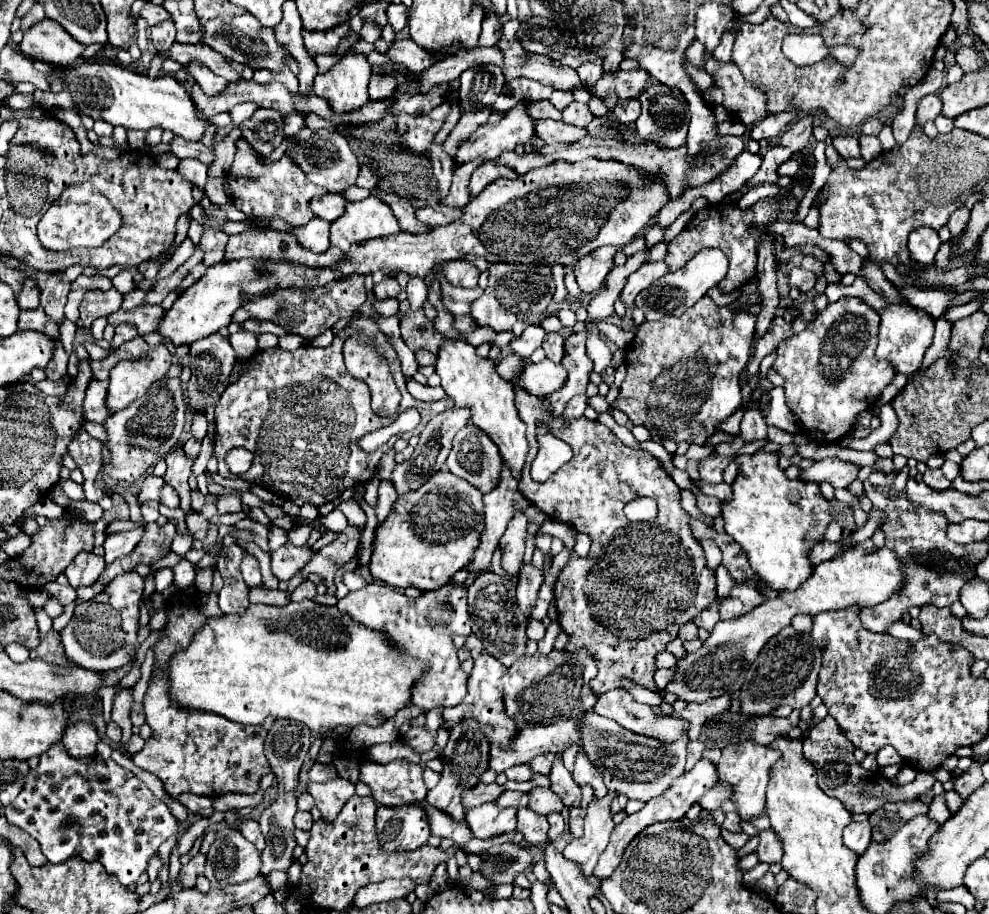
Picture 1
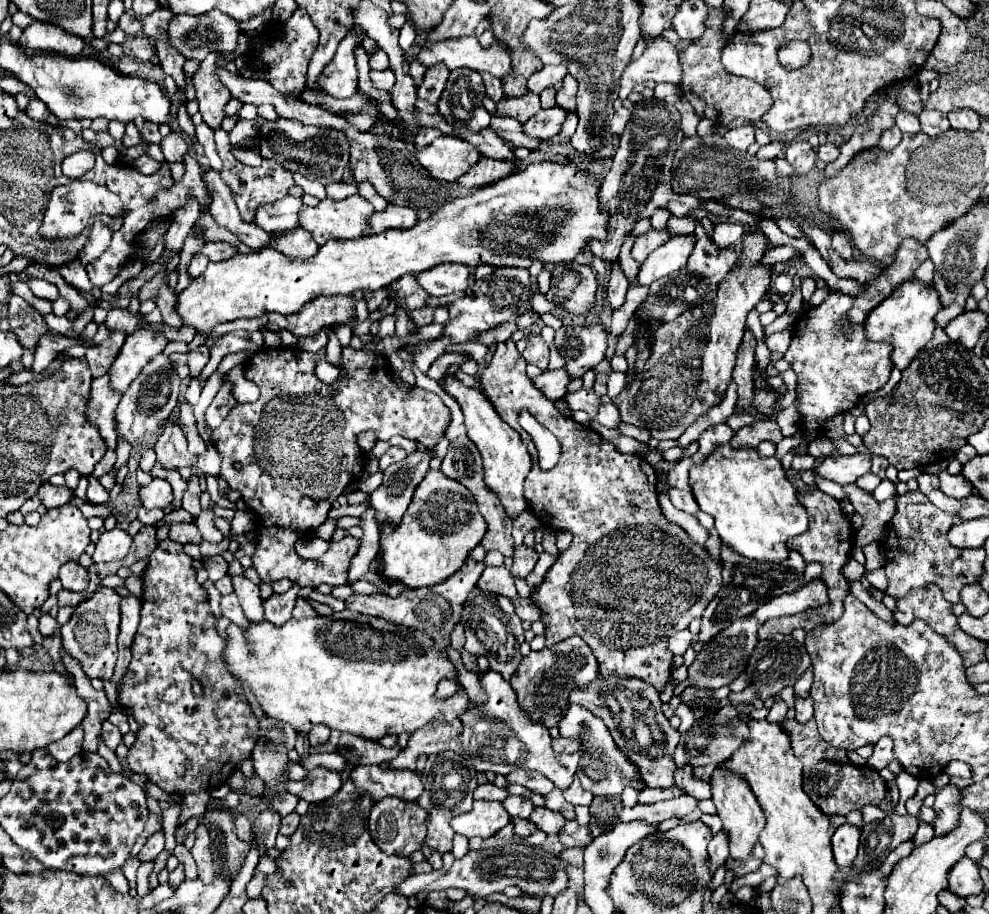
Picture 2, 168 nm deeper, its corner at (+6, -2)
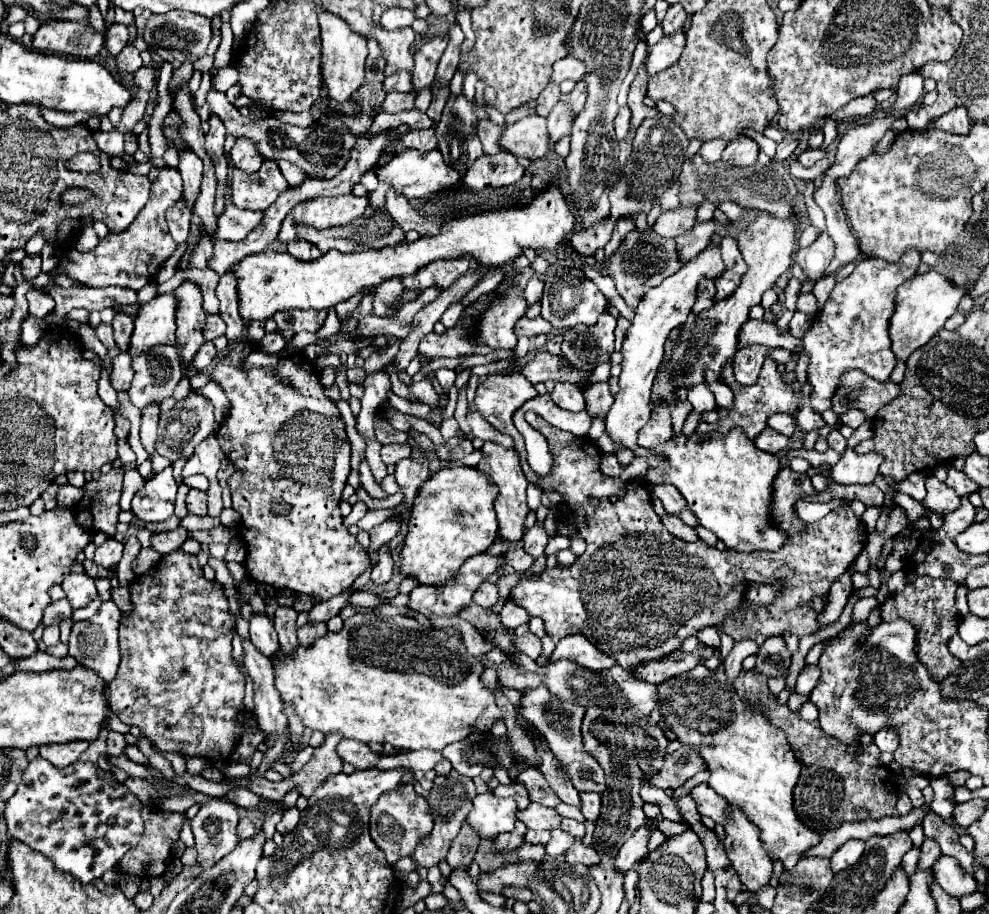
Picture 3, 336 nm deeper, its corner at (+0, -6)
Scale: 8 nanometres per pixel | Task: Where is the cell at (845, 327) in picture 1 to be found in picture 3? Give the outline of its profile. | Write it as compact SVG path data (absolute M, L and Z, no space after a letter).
M908 250L898 262L890 264L882 258L860 260L856 270L834 286L822 312L816 314L804 336L804 348L810 354L808 380L812 384L812 408L824 412L832 408L832 396L838 388L840 374L848 368L860 368L868 376L886 382L894 370L896 356L890 350L888 320L896 308L896 288L916 274L920 252Z

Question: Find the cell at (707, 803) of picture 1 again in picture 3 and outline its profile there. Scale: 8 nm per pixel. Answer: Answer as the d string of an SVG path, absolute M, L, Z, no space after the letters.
M638 828L638 832L620 848L616 860L614 860L614 870L618 868L618 872L628 872L632 868L634 862L638 862L642 856L646 856L646 844L648 844L648 838L652 834L652 828Z

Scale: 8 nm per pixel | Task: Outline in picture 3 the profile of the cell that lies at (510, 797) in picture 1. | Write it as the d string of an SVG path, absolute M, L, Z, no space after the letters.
M534 802L526 810L518 810L516 816L530 830L554 830L554 828L560 828L560 820L562 820L562 816L556 810L544 808Z

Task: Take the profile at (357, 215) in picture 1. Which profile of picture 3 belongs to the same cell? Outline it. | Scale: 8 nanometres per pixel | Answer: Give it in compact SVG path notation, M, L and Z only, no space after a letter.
M346 194L346 196L334 196L334 198L312 198L296 204L288 218L282 224L282 230L278 234L278 240L290 242L296 240L294 224L310 224L314 228L330 228L330 226L344 226L350 224L356 216L364 214L364 208L368 206L368 198Z

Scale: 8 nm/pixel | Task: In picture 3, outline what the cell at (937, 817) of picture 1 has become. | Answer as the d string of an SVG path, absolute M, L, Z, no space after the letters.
M910 848L908 854L904 854L902 858L902 868L906 870L906 876L910 876L912 872L916 872L916 864L918 864L918 856L920 856L920 848Z

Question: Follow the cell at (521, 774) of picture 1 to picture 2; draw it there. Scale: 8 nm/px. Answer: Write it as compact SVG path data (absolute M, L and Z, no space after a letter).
M524 768L510 772L510 774L506 776L506 780L508 780L508 782L516 782L516 784L520 784L520 786L526 786L528 790L534 790L534 792L544 794L544 796L554 788L554 784L550 784L550 780L548 780L546 776L542 776L540 772L524 770Z

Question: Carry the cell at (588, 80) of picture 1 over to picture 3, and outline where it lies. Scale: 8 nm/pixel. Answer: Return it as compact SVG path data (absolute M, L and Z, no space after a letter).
M558 102L554 106L554 110L550 112L550 116L546 118L546 126L548 126L548 136L552 140L552 146L562 138L562 136L568 136L570 134L570 126L572 126L572 114L570 110Z

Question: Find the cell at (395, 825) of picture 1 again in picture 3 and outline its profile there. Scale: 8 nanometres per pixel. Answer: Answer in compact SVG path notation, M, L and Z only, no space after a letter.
M402 784L398 788L392 788L390 792L384 792L380 800L370 808L370 836L376 846L386 854L390 866L394 866L400 858L410 856L416 844L420 844L420 840L432 832L432 826L434 818L430 804L426 798L414 792L412 784Z

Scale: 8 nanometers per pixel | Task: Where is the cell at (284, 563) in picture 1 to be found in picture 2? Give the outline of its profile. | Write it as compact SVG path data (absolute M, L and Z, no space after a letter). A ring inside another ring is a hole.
M298 346L256 352L248 360L244 376L254 376L254 382L260 386L260 398L252 404L236 404L226 420L216 430L212 430L212 444L222 458L220 476L230 484L230 488L240 490L246 504L258 514L259 527L252 566L258 570L262 582L266 584L272 584L280 578L288 578L292 582L298 582L300 586L318 586L322 582L330 586L346 584L350 558L358 552L360 546L358 540L332 542L328 552L316 560L301 558L294 550L294 544L298 540L298 532L318 528L326 520L332 502L344 492L348 484L362 476L364 458L358 446L358 434L362 434L364 430L374 430L378 440L390 440L398 434L410 440L416 438L426 448L434 448L452 422L450 408L434 392L426 392L420 388L414 388L412 394L402 392L392 379L388 359L382 355L354 350L352 346L342 346L342 356L336 364L340 376L334 384L324 384L316 378L314 370L318 360L326 360L326 348L322 348L318 354L304 352ZM302 384L310 386L306 394L302 392ZM320 384L322 388L318 388ZM232 462L240 462L242 468L234 472Z

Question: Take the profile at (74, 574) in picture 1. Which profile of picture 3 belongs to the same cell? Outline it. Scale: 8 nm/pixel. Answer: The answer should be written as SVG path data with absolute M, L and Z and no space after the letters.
M68 574L68 578L62 582L62 590L66 592L66 598L74 610L86 608L96 596L94 580L88 574Z

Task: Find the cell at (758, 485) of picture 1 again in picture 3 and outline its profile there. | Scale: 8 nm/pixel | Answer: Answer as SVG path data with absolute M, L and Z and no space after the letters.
M732 428L728 434L712 432L706 440L698 440L694 430L688 436L672 434L666 442L650 448L648 482L672 484L684 496L688 510L698 518L698 526L714 532L726 548L736 552L778 550L786 542L786 534L770 522L772 480L780 464L774 454L762 452L744 434L742 428Z

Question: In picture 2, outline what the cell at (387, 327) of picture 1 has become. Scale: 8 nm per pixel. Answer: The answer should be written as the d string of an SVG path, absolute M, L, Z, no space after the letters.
M318 296L316 302L306 304L302 312L296 312L294 316L282 316L282 314L268 314L268 320L272 324L278 324L284 330L290 330L298 338L314 336L318 330L348 322L354 316L354 296Z

